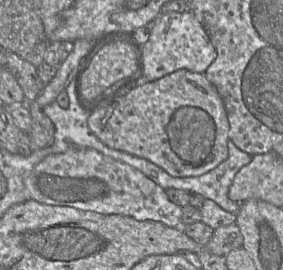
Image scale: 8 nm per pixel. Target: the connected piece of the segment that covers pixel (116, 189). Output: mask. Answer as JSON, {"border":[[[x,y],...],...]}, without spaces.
{"border":[[[93,148],[69,149],[46,156],[32,169],[24,184],[30,199],[42,204],[120,214],[138,221],[154,220],[169,227],[181,226],[182,207],[171,202],[162,187],[141,171]]]}

